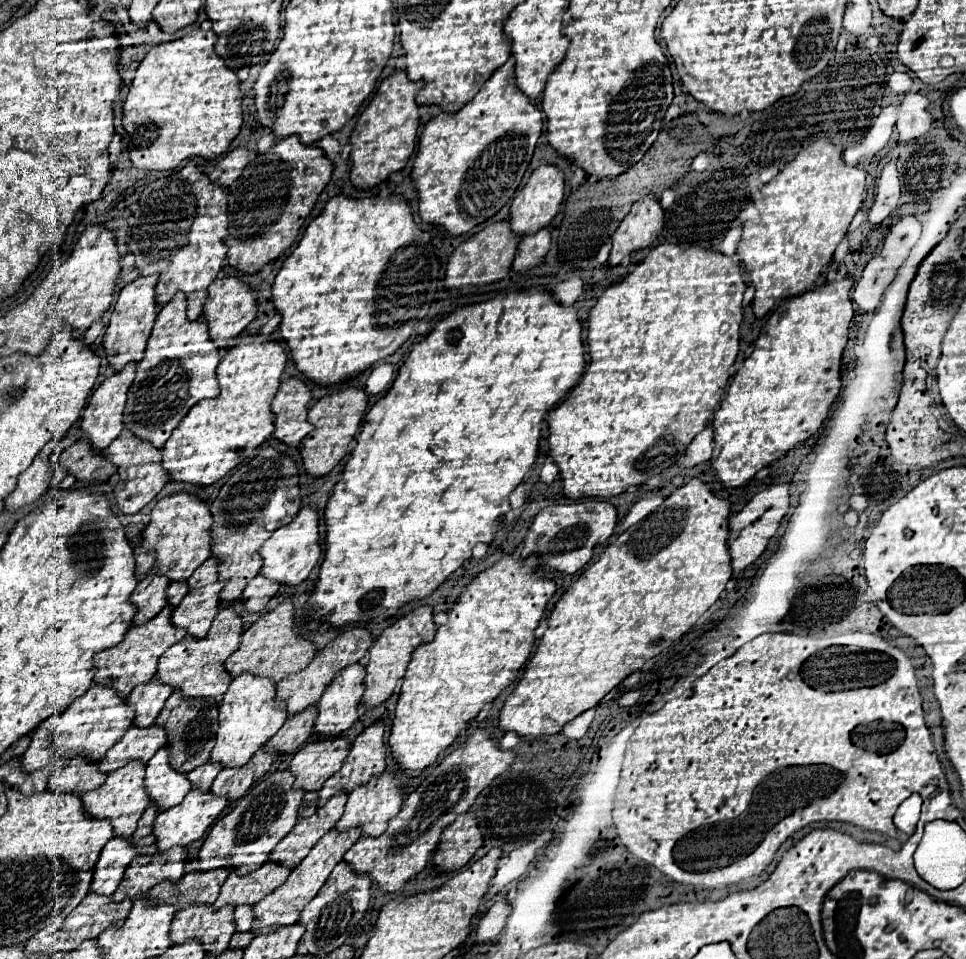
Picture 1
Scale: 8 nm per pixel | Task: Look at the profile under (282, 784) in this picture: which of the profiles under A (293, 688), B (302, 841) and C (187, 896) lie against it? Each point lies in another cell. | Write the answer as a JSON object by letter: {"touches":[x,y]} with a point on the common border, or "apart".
{"A":"apart","B":{"touches":[281,839]},"C":{"touches":[215,868]}}

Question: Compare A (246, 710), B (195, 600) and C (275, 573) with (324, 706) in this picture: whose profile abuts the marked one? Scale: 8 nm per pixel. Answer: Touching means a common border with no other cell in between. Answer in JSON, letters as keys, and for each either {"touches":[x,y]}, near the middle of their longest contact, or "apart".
{"A":"apart","B":"apart","C":"apart"}

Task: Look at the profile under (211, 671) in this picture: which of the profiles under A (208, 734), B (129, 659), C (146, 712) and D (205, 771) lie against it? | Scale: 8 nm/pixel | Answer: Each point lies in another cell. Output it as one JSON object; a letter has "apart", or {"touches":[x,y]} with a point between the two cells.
{"A":{"touches":[195,697]},"B":{"touches":[165,652]},"C":{"touches":[164,683]},"D":"apart"}

